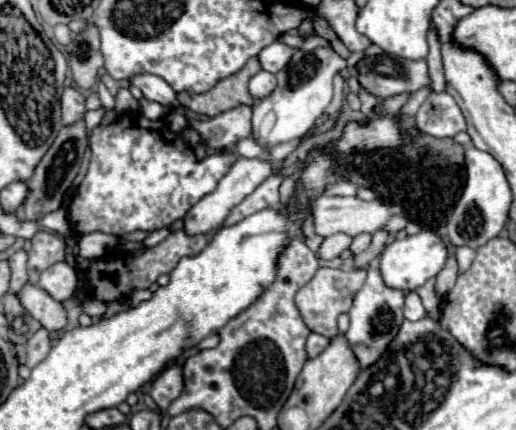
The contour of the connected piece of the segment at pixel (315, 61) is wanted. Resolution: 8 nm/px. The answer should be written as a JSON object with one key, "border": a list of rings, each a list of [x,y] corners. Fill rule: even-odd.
{"border":[[[318,47],[314,51],[296,49],[290,63],[286,65],[286,69],[276,73],[276,77],[278,77],[276,91],[266,99],[256,101],[254,117],[252,117],[252,125],[254,125],[252,137],[258,141],[258,129],[266,119],[270,119],[274,123],[272,131],[268,133],[268,139],[266,139],[268,147],[304,137],[310,131],[310,127],[314,125],[314,121],[328,107],[328,103],[332,99],[334,75],[338,71],[342,71],[344,67],[346,67],[346,61],[332,47]]]}

